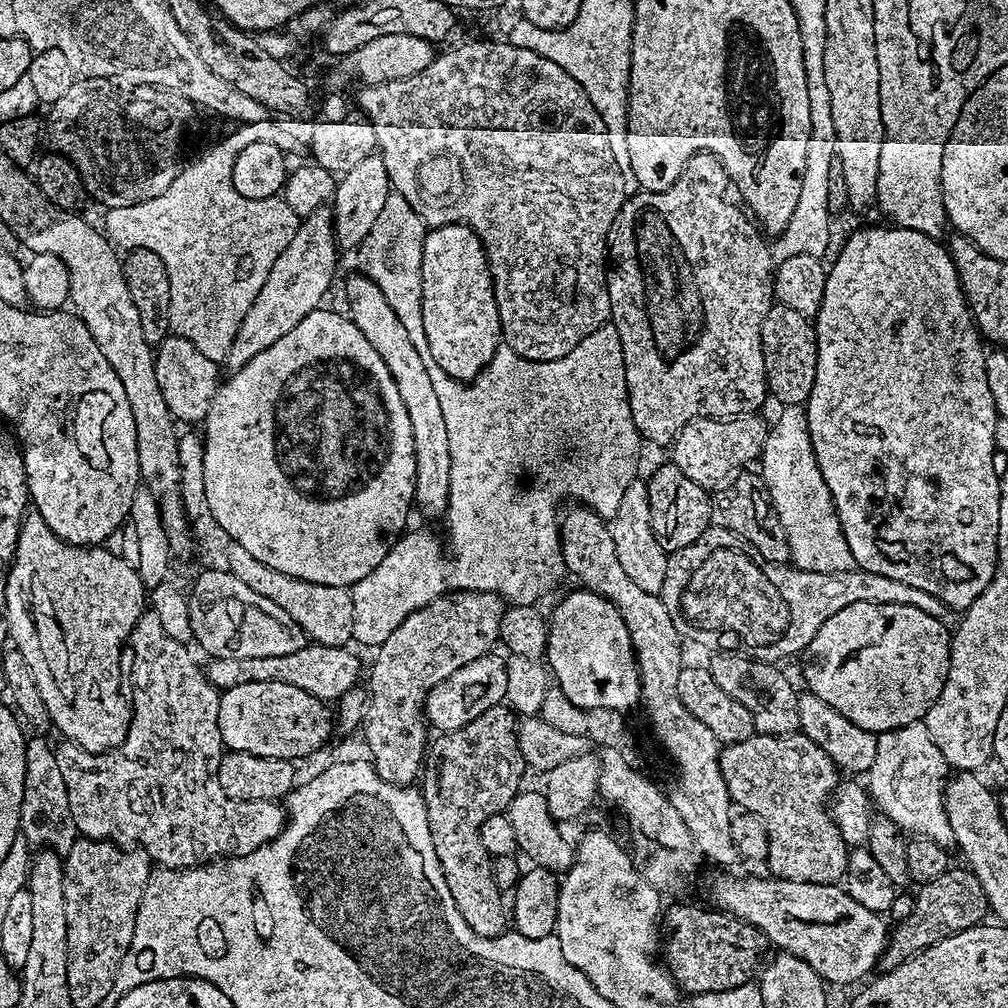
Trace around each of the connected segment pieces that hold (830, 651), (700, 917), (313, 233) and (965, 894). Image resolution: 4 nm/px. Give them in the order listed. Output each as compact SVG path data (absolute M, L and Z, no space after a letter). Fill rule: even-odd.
M854 602L854 606L846 606L846 610L838 610L838 614L834 614L834 618L826 621L822 630L818 630L818 634L814 634L814 638L806 649L806 655L803 657L803 659L805 658L804 680L808 683L807 691L813 696L822 698L822 702L826 702L826 706L834 706L834 710L838 710L838 714L842 714L842 718L850 718L850 722L854 722L854 726L862 726L862 730L879 734L904 727L907 724L914 724L928 711L930 705L938 698L944 685L944 676L948 673L949 647L949 629L938 618L926 614L926 610L918 610L914 606L906 606L905 604Z
M676 904L669 912L667 909L662 916L662 963L676 981L677 989L684 991L685 988L696 996L745 987L751 981L748 979L751 976L753 979L757 975L765 959L764 951L769 951L770 948L767 938L757 928L750 926L750 922L731 916L729 912L708 908L695 908L692 904Z
M320 205L297 225L294 238L290 238L290 246L282 250L258 298L254 298L246 318L242 318L242 326L226 357L229 369L241 368L246 362L250 362L250 358L274 346L274 342L278 342L282 334L290 334L290 330L294 330L294 326L298 326L302 318L325 303L323 288L332 284L328 276L336 272L336 252L338 253L338 245L333 230L333 212L329 205Z
M963 867L955 868L938 874L938 878L925 880L917 887L920 889L914 892L911 914L899 921L895 925L896 929L891 929L884 952L880 956L881 969L897 968L911 956L916 956L930 945L937 944L942 938L973 928L989 915L988 899L978 878Z

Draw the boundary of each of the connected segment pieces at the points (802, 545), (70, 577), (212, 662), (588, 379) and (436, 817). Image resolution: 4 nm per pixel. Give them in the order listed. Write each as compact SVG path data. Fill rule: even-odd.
M790 404L779 411L780 417L771 421L764 449L760 451L758 472L764 478L764 487L768 489L768 499L776 517L786 530L792 551L791 563L811 572L850 570L856 567L856 559L846 546L832 495L810 444L807 409Z
M32 510L23 517L20 533L16 542L16 553L8 570L8 580L2 585L4 592L4 612L8 615L8 632L12 635L11 643L26 658L26 666L30 666L30 674L34 674L34 682L38 682L38 694L42 694L42 702L46 702L46 710L51 727L61 732L65 741L71 742L84 749L85 752L104 752L108 748L118 748L126 738L128 724L132 720L132 710L129 701L120 693L122 688L122 653L128 643L130 630L134 630L134 622L146 610L144 595L146 589L139 578L135 567L126 563L120 554L115 551L107 552L104 546L85 546L82 544L69 544L61 536L56 536L40 513Z
M310 642L302 650L298 650L294 654L278 654L278 658L212 658L207 661L209 664L206 664L206 675L210 683L218 690L233 688L246 682L277 680L286 682L290 686L298 686L302 690L306 690L306 694L319 700L333 702L332 700L338 699L339 696L346 695L355 686L356 679L360 676L360 660L351 652L350 648L348 646L331 648L325 644Z
M393 191L388 197L386 206L382 206L382 214L378 214L378 222L374 222L374 230L366 234L366 238L360 243L358 255L360 255L360 264L363 275L373 280L386 296L386 302L390 302L390 310L398 314L402 326L406 326L406 334L410 334L410 342L414 342L414 350L424 356L424 365L426 374L430 374L430 386L434 386L434 394L438 394L438 403L442 406L442 414L446 418L446 430L450 440L450 494L448 495L448 511L446 521L448 520L448 548L452 553L447 556L440 549L440 540L432 532L411 532L405 531L393 543L392 548L362 578L357 584L351 585L352 605L354 606L354 622L352 623L352 640L355 643L365 644L370 650L376 650L380 644L386 642L390 634L401 626L410 614L414 614L419 608L426 607L431 600L443 596L453 590L461 592L496 592L504 597L509 605L537 603L539 596L544 596L547 592L552 592L566 577L564 566L564 556L560 553L560 521L562 519L562 507L560 503L563 500L572 500L577 505L588 508L596 512L605 522L611 521L612 517L618 514L622 504L622 494L626 492L626 486L630 486L632 480L637 479L636 459L640 456L640 444L642 437L640 431L634 426L634 418L630 414L628 405L628 391L626 390L626 378L624 377L624 359L622 358L622 342L618 338L618 330L610 322L603 324L598 330L594 330L584 339L581 344L574 346L570 354L566 354L557 360L527 360L517 354L512 348L501 346L490 358L488 364L482 369L475 380L461 382L450 378L438 362L430 356L430 346L426 342L426 334L422 330L422 250L424 249L424 237L426 235L426 220L416 208L403 196L402 193Z
M496 705L479 715L473 722L458 730L435 735L427 745L422 765L422 795L424 809L430 826L430 838L434 842L434 854L442 884L446 894L462 914L466 926L478 936L498 936L502 931L500 925L500 898L502 891L495 884L493 876L493 857L480 840L480 827L491 815L503 813L521 791L520 779L526 773L526 761L520 753L517 742L517 719L512 708Z

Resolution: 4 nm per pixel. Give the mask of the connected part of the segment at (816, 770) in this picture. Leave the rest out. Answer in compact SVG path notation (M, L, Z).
M797 730L788 732L784 736L766 736L757 734L746 738L742 742L734 742L733 744L725 744L720 749L720 770L721 776L725 779L726 788L729 790L729 798L737 809L756 815L762 820L765 826L765 832L768 835L768 856L766 868L769 868L771 875L777 880L793 880L794 882L814 882L815 884L835 884L843 881L844 871L848 865L848 853L850 847L843 840L842 834L839 833L838 826L831 820L831 814L828 812L828 800L831 798L838 781L838 769L835 762L826 754L826 750L822 750L814 742L810 742L810 738L804 736L803 731Z

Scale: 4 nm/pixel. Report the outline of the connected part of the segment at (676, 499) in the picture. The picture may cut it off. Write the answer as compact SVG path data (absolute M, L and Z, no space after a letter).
M665 462L661 468L656 468L652 472L652 477L647 477L648 501L650 502L650 522L654 530L654 538L658 538L658 546L662 546L664 551L671 554L690 546L690 542L698 542L700 535L710 527L711 516L714 516L714 508L708 505L709 493L698 482L690 482L686 474L678 465Z

